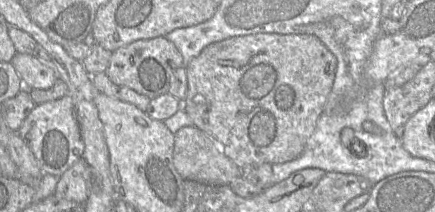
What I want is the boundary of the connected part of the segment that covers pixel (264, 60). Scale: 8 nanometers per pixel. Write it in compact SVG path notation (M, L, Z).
M257 33L224 39L206 46L201 53L186 65L187 95L185 98L185 112L193 125L209 135L222 149L224 154L239 168L251 164L279 164L294 160L304 150L306 143L313 134L317 120L324 111L331 93L337 59L333 53L314 35L307 34L270 34Z

